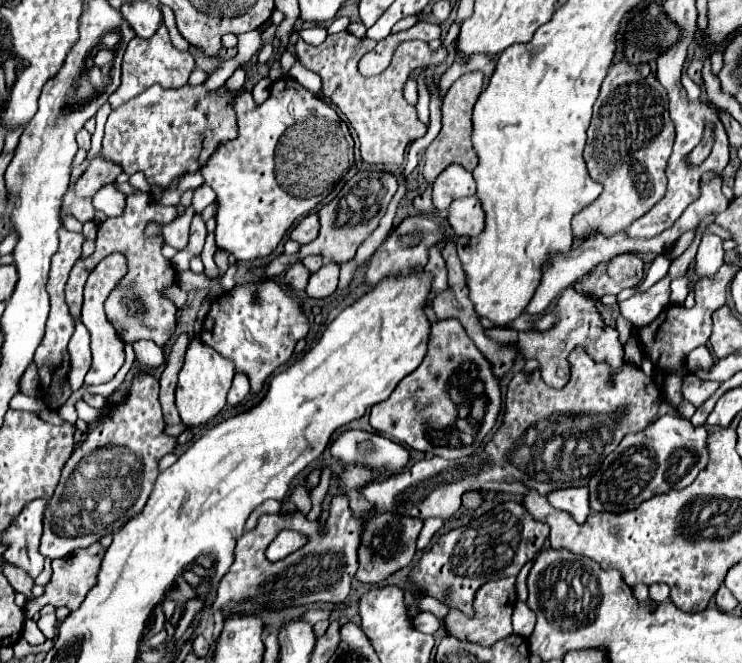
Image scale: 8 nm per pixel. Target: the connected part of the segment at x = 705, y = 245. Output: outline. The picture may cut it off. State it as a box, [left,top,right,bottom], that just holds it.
[691,234,723,278]

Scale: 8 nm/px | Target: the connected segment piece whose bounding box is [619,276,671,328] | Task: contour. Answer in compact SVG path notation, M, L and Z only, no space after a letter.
M665 276L663 280L659 280L657 284L653 284L647 292L635 294L629 300L619 302L619 310L621 316L627 318L635 328L651 324L659 312L669 306L669 282L671 278Z

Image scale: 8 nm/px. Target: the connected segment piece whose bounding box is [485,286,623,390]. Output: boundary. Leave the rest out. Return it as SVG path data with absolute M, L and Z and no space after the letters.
M569 286L555 300L555 314L559 316L559 320L555 322L553 328L549 328L545 332L537 332L537 330L511 332L511 328L489 328L489 330L485 330L485 334L489 334L489 338L493 338L495 342L515 348L525 360L535 358L539 362L541 380L547 386L557 388L557 390L569 382L569 374L571 374L569 354L575 348L583 348L595 362L609 362L609 366L613 366L613 370L619 370L623 366L623 344L619 342L619 332L611 326L605 326L599 310L595 306L595 300L591 296L581 294L573 286Z

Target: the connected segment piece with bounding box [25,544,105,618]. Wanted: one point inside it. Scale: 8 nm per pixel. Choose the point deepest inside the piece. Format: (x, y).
(73, 575)

